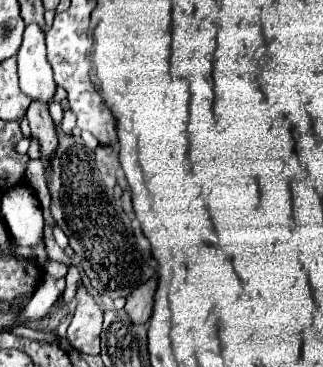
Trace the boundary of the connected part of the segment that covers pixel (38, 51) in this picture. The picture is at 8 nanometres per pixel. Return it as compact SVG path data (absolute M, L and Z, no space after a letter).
M38 24L26 26L24 42L18 50L18 74L22 92L28 94L32 100L46 102L50 106L54 124L60 124L62 108L50 102L56 92L56 82L52 78L52 68L46 62L44 32L38 28Z

